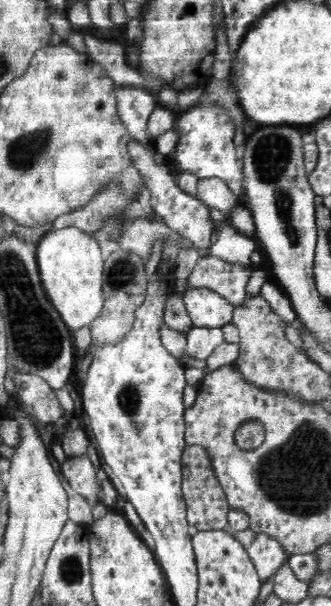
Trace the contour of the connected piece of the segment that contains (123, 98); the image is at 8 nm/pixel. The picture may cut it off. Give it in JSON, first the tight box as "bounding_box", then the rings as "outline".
{"bounding_box":[115,87,160,145],"outline":[[[119,87],[115,89],[117,111],[125,129],[133,141],[147,145],[151,135],[147,135],[148,119],[160,106],[157,95],[143,88]]]}

